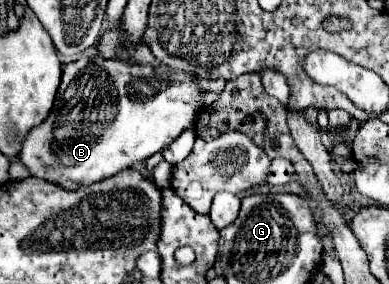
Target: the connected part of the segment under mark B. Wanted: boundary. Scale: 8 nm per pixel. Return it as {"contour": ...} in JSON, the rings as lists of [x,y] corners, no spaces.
{"contour":[[[81,56],[63,66],[63,78],[55,96],[53,110],[47,120],[35,126],[23,140],[19,162],[31,176],[53,182],[65,190],[79,190],[105,180],[135,162],[143,162],[155,152],[169,146],[183,130],[195,126],[201,112],[201,92],[197,78],[185,72],[173,72],[167,66],[157,70],[151,66],[125,64],[121,60],[105,60],[103,56]]]}

